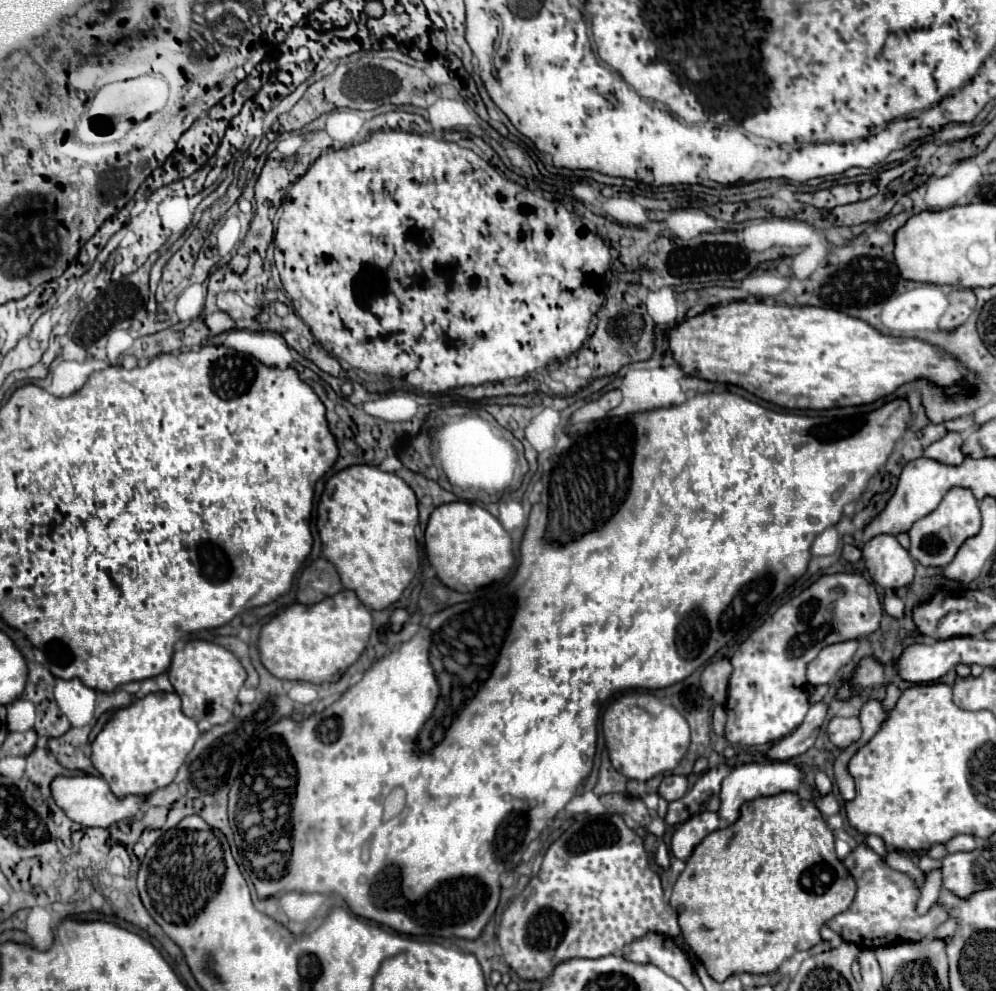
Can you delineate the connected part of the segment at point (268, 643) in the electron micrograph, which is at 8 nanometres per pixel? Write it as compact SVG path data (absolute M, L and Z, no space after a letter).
M342 591L316 605L290 605L274 615L258 635L258 653L262 665L278 679L332 683L342 677L364 651L372 631L370 609L364 607L354 591Z

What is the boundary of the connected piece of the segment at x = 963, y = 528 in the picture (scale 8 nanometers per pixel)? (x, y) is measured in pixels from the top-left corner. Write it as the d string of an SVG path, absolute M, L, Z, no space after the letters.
M952 487L944 495L944 499L936 507L936 511L932 511L924 519L916 521L912 525L912 529L908 531L910 541L912 541L910 555L912 555L912 559L920 561L926 567L944 567L954 559L954 555L962 547L962 543L966 539L974 537L978 531L980 531L980 509L978 509L976 497L972 495L970 489Z

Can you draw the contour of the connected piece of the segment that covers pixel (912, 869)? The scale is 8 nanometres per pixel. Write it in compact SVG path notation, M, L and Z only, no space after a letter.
M890 851L888 857L886 857L886 863L888 863L892 869L896 869L896 871L906 873L906 875L916 883L918 889L924 885L924 873L922 873L922 871L920 871L920 869L906 857L906 853Z

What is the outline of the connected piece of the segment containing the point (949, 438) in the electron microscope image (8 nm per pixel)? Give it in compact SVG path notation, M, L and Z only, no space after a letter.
M946 433L942 439L934 441L932 445L928 445L924 449L924 457L928 459L936 459L940 463L948 463L948 465L960 465L964 455L962 455L962 435L960 433Z

